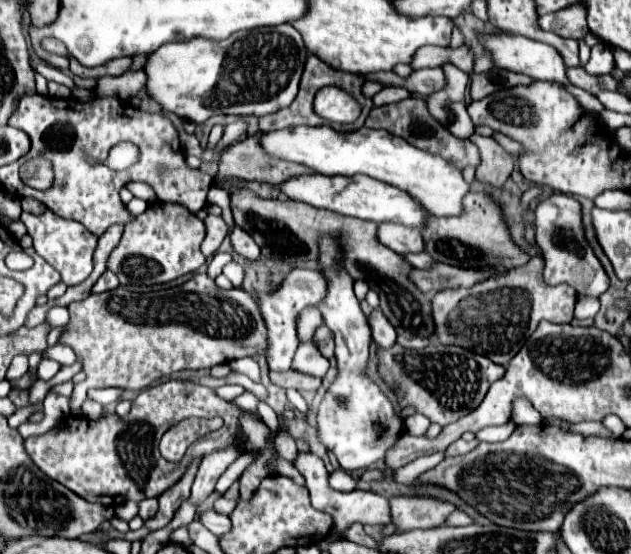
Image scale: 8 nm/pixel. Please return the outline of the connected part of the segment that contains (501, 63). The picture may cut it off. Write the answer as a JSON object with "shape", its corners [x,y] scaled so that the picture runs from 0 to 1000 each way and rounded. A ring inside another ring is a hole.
{"shape":[[[758,60],[758,74],[767,81],[767,88],[773,92],[783,121],[789,125],[805,125],[805,128],[815,128],[815,132],[830,132],[843,143],[872,143],[872,146],[884,146],[884,150],[894,150],[903,168],[910,168],[919,182],[919,190],[935,200],[935,204],[951,204],[957,200],[957,190],[935,168],[929,168],[926,161],[916,161],[910,157],[900,139],[897,139],[897,117],[891,110],[891,103],[884,99],[884,92],[865,78],[856,78],[856,74],[846,74],[846,70],[837,70],[837,67],[827,67],[827,63],[808,63],[808,60],[783,60],[783,63],[764,63]]]}

